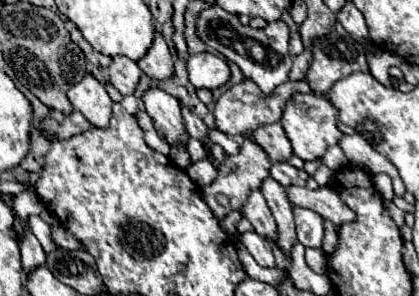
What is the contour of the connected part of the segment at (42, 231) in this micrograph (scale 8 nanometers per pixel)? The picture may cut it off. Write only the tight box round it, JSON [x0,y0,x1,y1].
[29,216,57,254]

